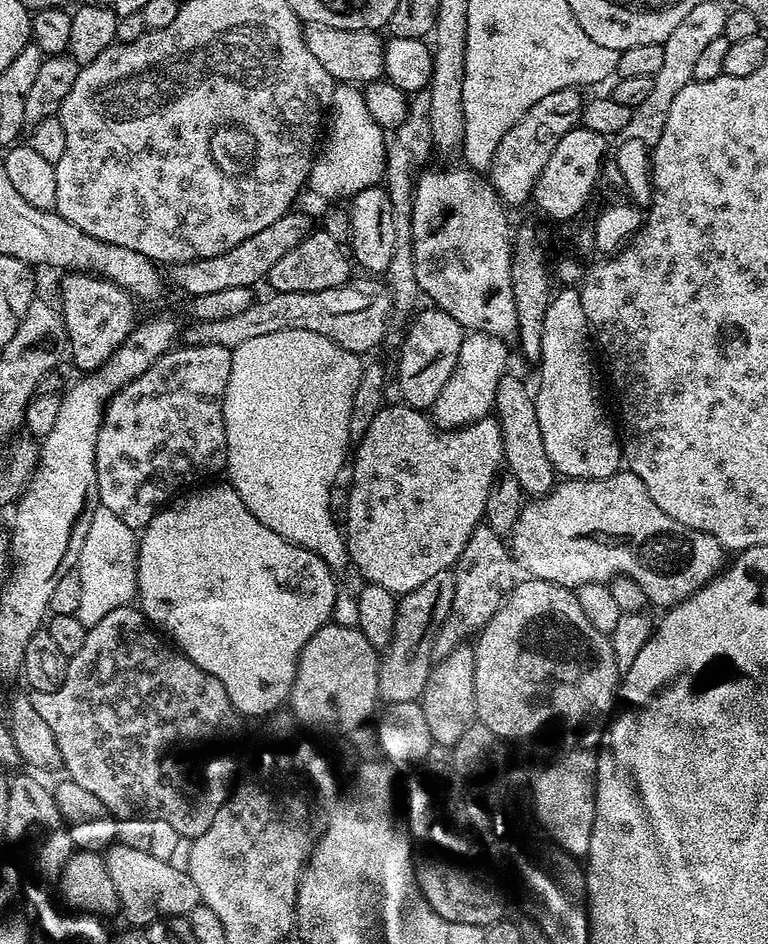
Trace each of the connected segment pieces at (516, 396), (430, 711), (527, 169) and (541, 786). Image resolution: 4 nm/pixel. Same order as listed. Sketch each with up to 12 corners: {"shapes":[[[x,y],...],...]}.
{"shapes":[[[513,374],[497,384],[494,415],[506,471],[525,497],[558,473],[546,454],[533,393]],[[474,651],[436,660],[422,697],[433,745],[476,720]],[[585,97],[534,102],[498,142],[490,183],[505,205],[533,199]],[[601,733],[542,769],[530,808],[555,847],[587,857]]]}

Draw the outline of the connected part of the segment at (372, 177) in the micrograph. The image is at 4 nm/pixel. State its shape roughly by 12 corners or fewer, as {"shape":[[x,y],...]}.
{"shape":[[337,83],[307,187],[332,200],[383,181],[385,129]]}

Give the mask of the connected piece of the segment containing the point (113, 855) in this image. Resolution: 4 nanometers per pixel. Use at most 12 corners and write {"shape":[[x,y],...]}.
{"shape":[[117,842],[103,853],[122,916],[147,926],[201,904],[163,855]]}

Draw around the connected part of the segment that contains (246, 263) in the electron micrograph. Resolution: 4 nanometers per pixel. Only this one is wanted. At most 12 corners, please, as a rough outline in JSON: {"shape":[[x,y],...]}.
{"shape":[[289,210],[226,254],[167,265],[188,296],[256,286],[314,230]]}

